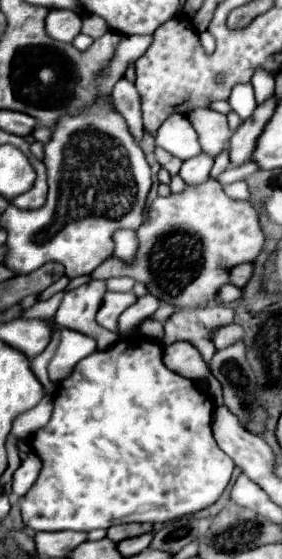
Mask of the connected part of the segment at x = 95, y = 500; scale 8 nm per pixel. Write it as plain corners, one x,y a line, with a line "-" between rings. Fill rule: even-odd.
133,334
129,338
121,338
119,342
115,342
111,348
107,350
97,350
93,354
89,354
87,358
83,358
71,372
69,378
65,378
65,382
61,380
57,384
55,396
53,396
53,416
49,420
47,426
43,426
41,430
37,430
33,434
33,448
35,454
39,456
43,468
39,472
39,478
35,480
35,484
29,488
29,492
25,496
21,496
19,506
21,506
21,514
23,514
23,524
33,528
33,530
77,530
77,532
89,532
95,528
95,524
115,524
119,520
129,520
129,522
167,522
167,520
175,520
187,514
195,514
211,504
215,504
219,500
219,496
223,494
225,486
229,484
231,472
233,472
233,460
217,446
213,432
211,432
211,412
213,412
213,400
207,392
197,390
197,384
173,370
169,370
163,362
163,346
159,342
147,340
141,334
-
141,508
163,508
163,516
153,516
153,518
125,518
133,512
139,512

